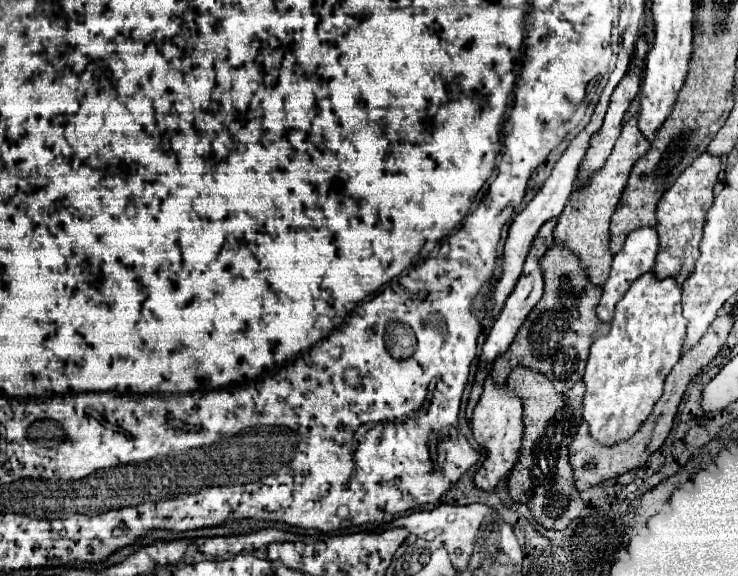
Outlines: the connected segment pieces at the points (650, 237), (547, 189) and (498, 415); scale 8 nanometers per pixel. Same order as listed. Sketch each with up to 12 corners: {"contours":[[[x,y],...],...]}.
{"contours":[[[656,228],[628,236],[614,256],[596,310],[610,322],[636,276],[654,268]],[[610,92],[572,140],[550,178],[514,218],[504,270],[486,310],[496,316],[522,274],[540,226],[564,210]],[[492,374],[470,426],[486,460],[474,482],[494,490],[518,460],[522,400]]]}

